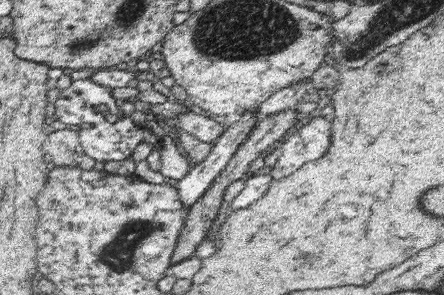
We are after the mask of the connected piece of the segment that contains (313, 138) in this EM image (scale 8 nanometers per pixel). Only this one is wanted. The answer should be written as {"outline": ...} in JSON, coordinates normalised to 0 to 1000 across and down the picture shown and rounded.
{"outline":[[[716,390],[685,427],[653,447],[626,512],[626,536],[608,593],[615,610],[633,610],[658,593],[685,553],[709,546],[745,492],[745,417]]]}

